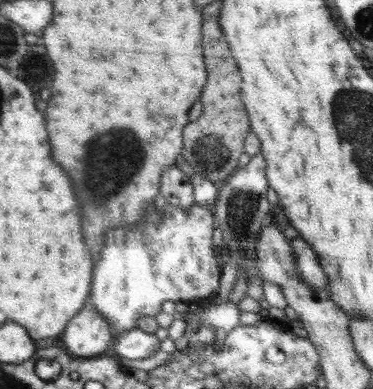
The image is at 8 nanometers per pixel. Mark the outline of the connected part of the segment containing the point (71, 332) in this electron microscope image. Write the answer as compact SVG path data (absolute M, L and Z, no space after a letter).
M90 306L68 322L62 336L66 352L79 358L100 356L111 340L113 331L110 323L106 323L106 317Z

